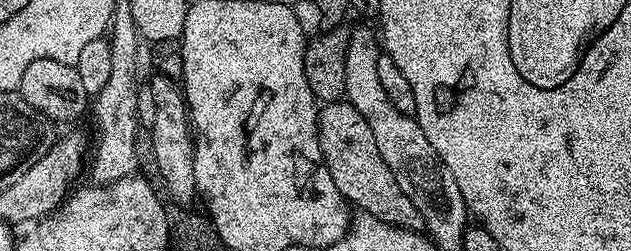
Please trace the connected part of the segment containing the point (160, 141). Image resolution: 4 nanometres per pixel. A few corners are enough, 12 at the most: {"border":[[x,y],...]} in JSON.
{"border":[[153,76],[156,169],[175,204],[197,196],[188,103]]}

